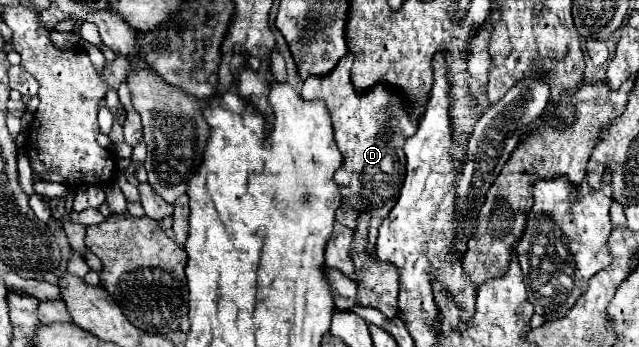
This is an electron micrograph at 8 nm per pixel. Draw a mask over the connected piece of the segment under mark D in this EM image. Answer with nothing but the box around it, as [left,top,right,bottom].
[301,53,419,245]

